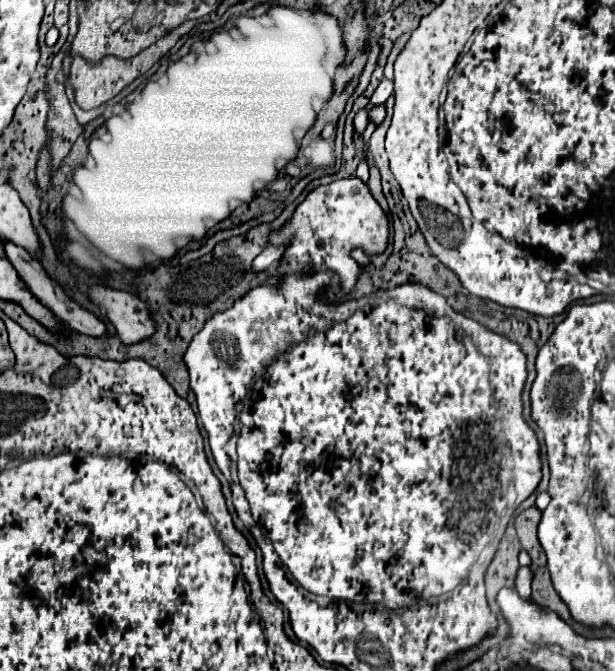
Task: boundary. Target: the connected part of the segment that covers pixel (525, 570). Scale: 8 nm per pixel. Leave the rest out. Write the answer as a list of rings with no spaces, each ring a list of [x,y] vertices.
[[[522,567],[522,569],[518,569],[518,575],[516,575],[516,589],[518,589],[518,593],[524,595],[524,597],[530,595],[532,575],[534,575],[534,569],[530,569],[530,567]]]

